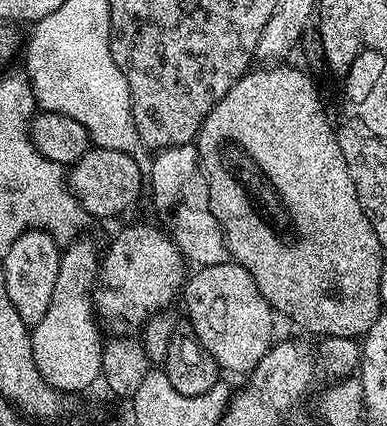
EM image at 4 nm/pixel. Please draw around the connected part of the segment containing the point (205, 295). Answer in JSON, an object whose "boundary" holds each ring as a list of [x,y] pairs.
{"boundary":[[[234,261],[201,267],[194,273],[196,275],[186,280],[181,292],[182,302],[187,302],[186,322],[192,333],[224,372],[243,375],[259,362],[262,364],[277,339],[277,315],[265,297],[261,297],[257,281],[253,281],[247,270]]]}

